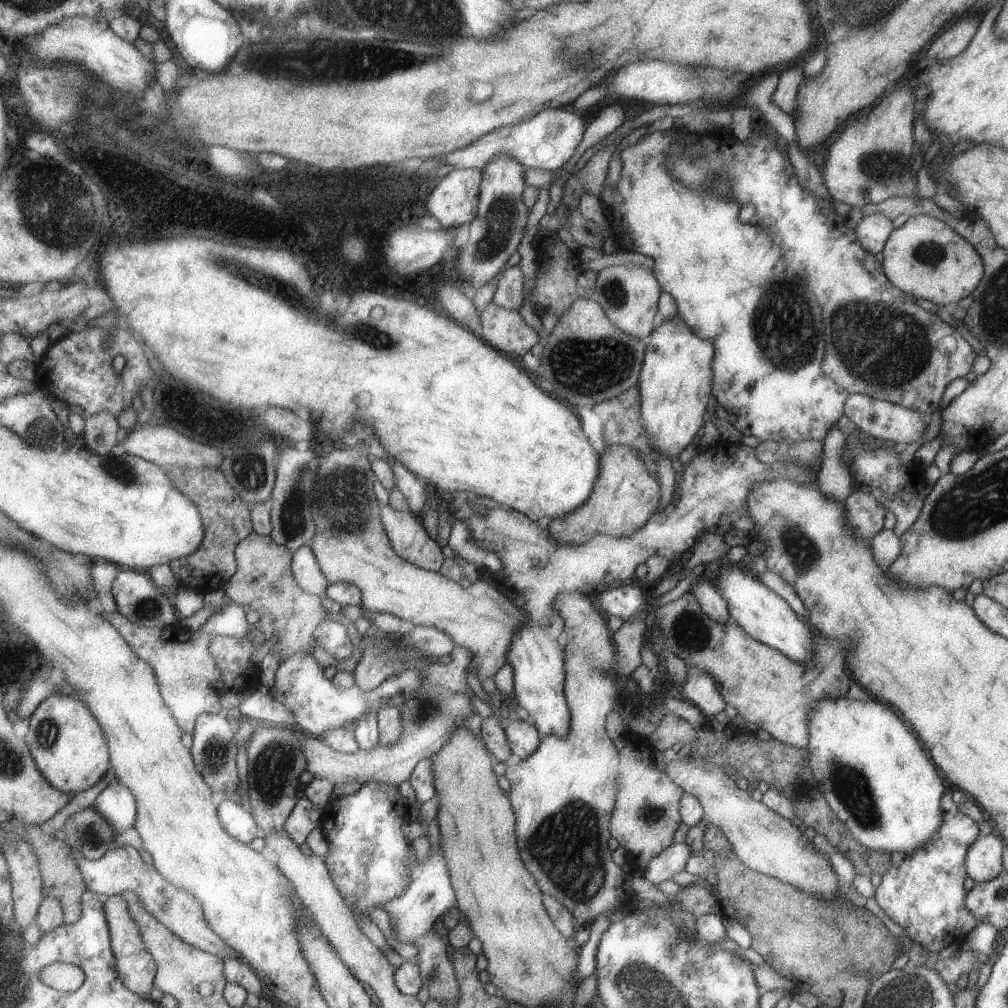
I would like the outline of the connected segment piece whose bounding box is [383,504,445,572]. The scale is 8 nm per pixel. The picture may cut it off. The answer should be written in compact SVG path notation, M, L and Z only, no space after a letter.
M391 505L383 506L383 521L385 522L387 531L392 539L394 548L398 554L418 565L420 568L440 572L444 566L444 550L442 546L436 542L436 539L431 535L425 522L412 511L402 512L395 510Z

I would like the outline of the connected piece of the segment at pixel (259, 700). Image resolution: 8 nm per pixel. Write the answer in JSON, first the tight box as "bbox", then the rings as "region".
{"bbox":[239,690,298,728],"region":[[[256,690],[255,695],[250,696],[240,704],[239,709],[244,719],[298,728],[296,713],[272,694],[262,694]]]}

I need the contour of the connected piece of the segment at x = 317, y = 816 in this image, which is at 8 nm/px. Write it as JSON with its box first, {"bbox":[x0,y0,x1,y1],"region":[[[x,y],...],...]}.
{"bbox":[286,798,324,845],"region":[[[304,798],[299,801],[294,814],[289,818],[286,824],[286,830],[291,837],[300,845],[308,842],[308,834],[316,827],[322,827],[324,810],[319,810],[308,800]]]}

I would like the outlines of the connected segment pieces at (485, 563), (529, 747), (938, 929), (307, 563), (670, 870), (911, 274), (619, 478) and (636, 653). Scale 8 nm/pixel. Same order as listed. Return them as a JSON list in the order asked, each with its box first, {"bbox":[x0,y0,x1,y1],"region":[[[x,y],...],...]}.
[{"bbox":[450,521,505,573],"region":[[[464,521],[455,522],[450,537],[450,546],[466,562],[472,562],[494,573],[504,570],[505,564],[502,557],[486,547],[480,547],[473,540],[470,527]]]},{"bbox":[506,718,543,759],"region":[[[516,718],[506,725],[506,729],[512,750],[521,759],[530,759],[543,743],[541,730],[532,719],[525,721]]]},{"bbox":[875,792,979,954],"region":[[[950,792],[942,795],[940,808],[942,811],[941,825],[929,844],[925,844],[921,850],[916,849],[914,852],[909,852],[898,866],[893,864],[888,872],[885,872],[880,885],[875,888],[875,898],[880,908],[900,928],[904,929],[905,934],[914,943],[921,944],[928,954],[939,952],[950,944],[956,944],[960,948],[965,936],[978,924],[976,917],[964,904],[964,897],[967,893],[964,880],[967,877],[965,856],[972,843],[976,842],[979,837],[979,824],[959,811],[958,805],[952,801]]]},{"bbox":[294,544,331,597],"region":[[[312,544],[303,546],[295,553],[294,572],[304,590],[326,597],[331,582],[329,576],[324,572]]]},{"bbox":[643,843,692,884],"region":[[[674,843],[666,850],[659,852],[655,858],[647,862],[647,867],[643,870],[643,876],[652,884],[660,884],[664,880],[672,878],[684,870],[687,860],[692,856],[691,847],[684,843]]]},{"bbox":[881,215,985,308],"region":[[[916,215],[901,220],[888,237],[881,254],[883,269],[888,280],[907,295],[930,300],[938,306],[953,308],[961,298],[970,296],[982,280],[985,266],[978,251],[961,237],[947,222],[930,215]]]},{"bbox":[549,445,660,544],"region":[[[608,445],[600,455],[599,478],[592,496],[577,511],[553,519],[549,528],[553,537],[566,544],[587,543],[595,534],[625,537],[640,530],[660,506],[660,483],[649,471],[636,449],[626,445]]]},{"bbox":[615,613,646,680],"region":[[[638,613],[631,619],[624,621],[615,634],[617,644],[617,660],[615,667],[621,674],[621,679],[626,680],[630,674],[630,668],[638,668],[642,665],[640,660],[640,644],[644,640],[644,618],[646,613]]]}]

